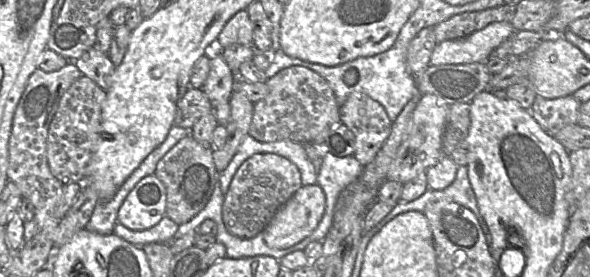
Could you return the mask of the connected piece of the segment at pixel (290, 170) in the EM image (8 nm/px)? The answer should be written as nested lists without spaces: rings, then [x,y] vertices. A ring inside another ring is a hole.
[[[273,153],[254,154],[237,169],[225,194],[222,216],[227,231],[242,239],[261,234],[276,211],[301,186],[300,171],[288,159]]]

